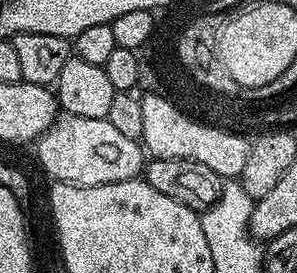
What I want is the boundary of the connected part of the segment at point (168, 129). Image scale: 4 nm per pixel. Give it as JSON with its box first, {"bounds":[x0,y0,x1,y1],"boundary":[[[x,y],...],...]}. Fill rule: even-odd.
{"bounds":[142,94,248,178],"boundary":[[[151,94],[142,99],[142,144],[149,157],[202,162],[202,166],[210,166],[214,174],[225,178],[239,178],[248,157],[239,131],[232,130],[229,136],[224,136],[211,132],[211,129],[199,128],[199,125],[188,123],[178,106],[164,97]]]}

